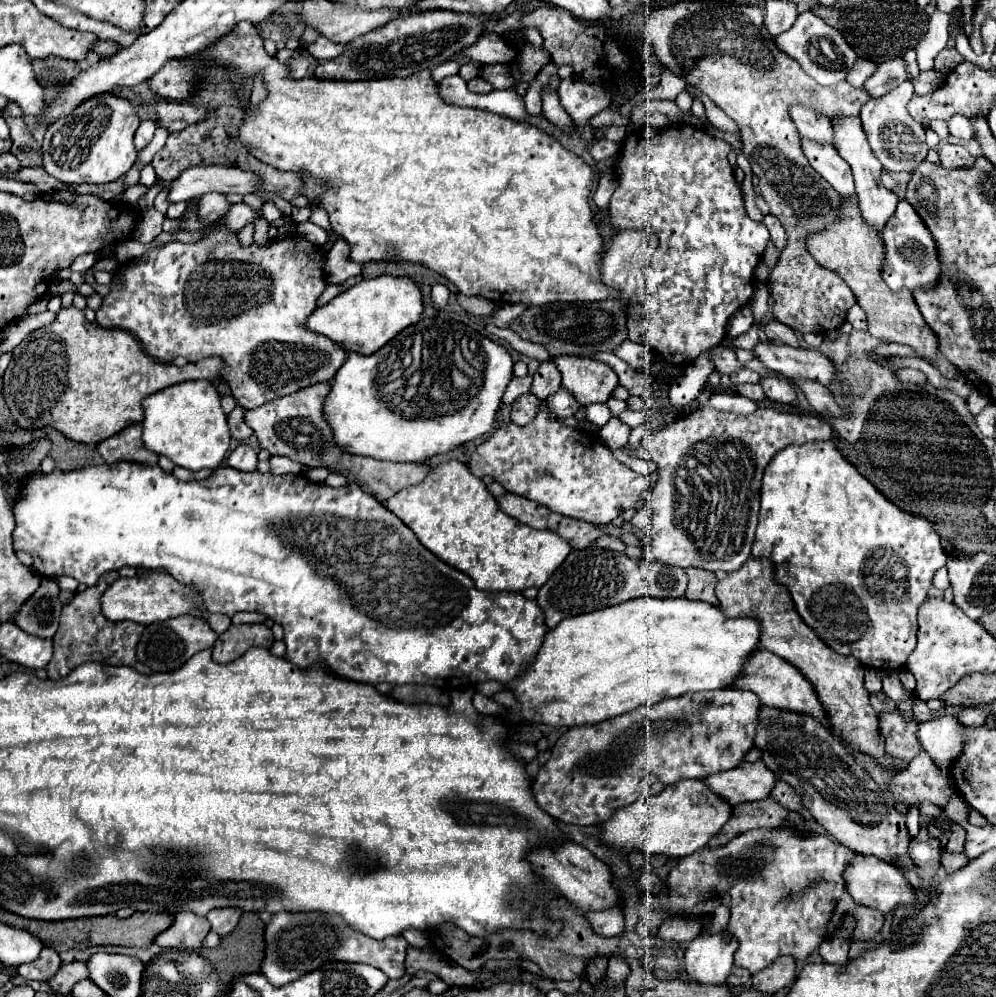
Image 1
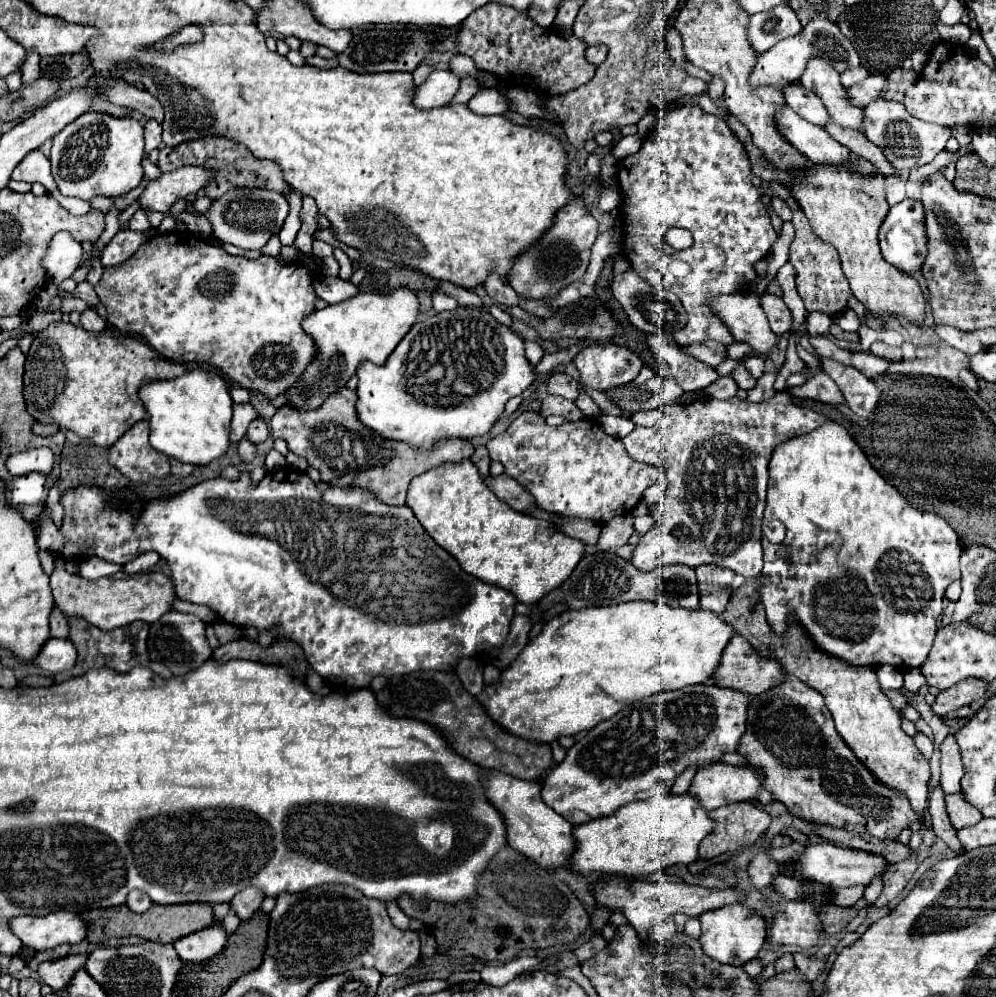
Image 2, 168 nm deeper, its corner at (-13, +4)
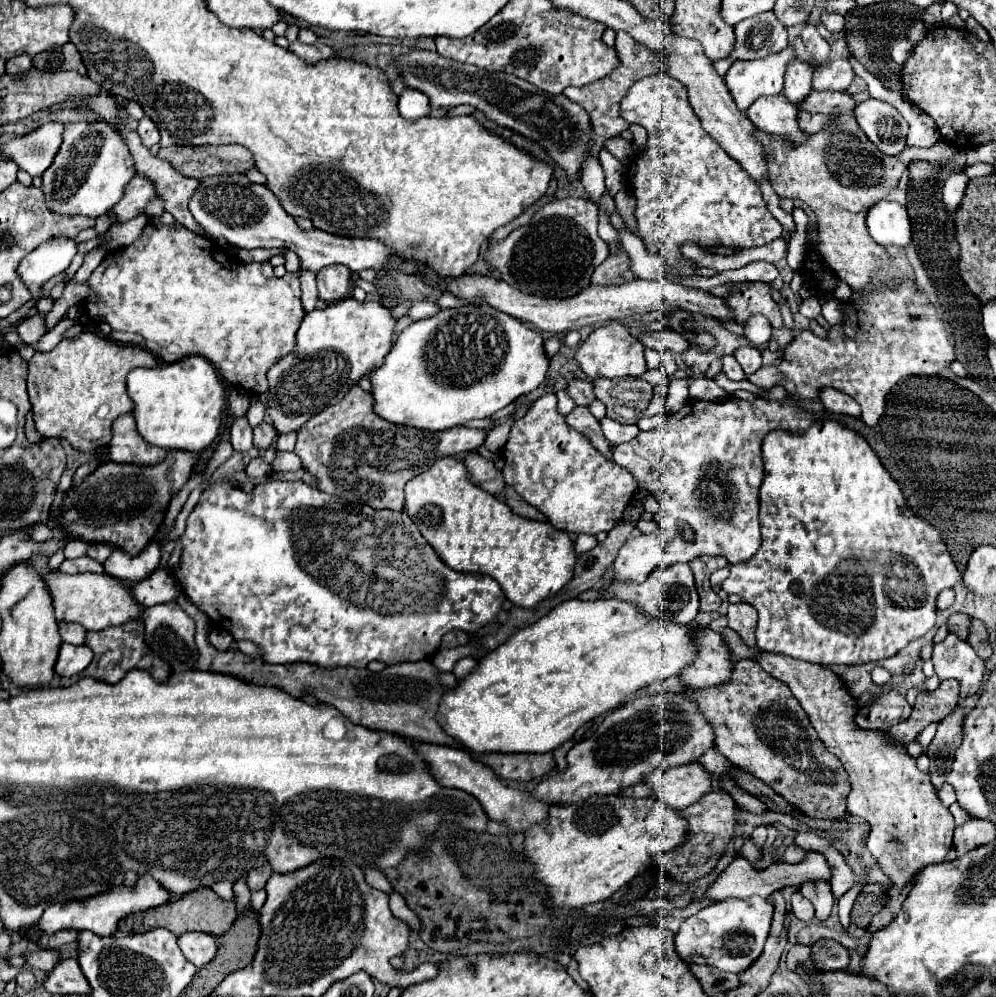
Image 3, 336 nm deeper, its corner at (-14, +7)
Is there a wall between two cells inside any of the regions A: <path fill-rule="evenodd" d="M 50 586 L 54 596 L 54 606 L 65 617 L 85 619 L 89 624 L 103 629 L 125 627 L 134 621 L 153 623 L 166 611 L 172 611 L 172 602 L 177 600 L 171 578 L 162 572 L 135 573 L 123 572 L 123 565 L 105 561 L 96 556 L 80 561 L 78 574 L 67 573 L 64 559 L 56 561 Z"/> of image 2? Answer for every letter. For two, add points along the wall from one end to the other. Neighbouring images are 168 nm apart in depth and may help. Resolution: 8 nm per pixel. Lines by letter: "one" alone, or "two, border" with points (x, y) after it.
A: two, border (122, 572), (117, 571), (109, 576), (102, 576), (95, 580), (90, 580), (78, 574)

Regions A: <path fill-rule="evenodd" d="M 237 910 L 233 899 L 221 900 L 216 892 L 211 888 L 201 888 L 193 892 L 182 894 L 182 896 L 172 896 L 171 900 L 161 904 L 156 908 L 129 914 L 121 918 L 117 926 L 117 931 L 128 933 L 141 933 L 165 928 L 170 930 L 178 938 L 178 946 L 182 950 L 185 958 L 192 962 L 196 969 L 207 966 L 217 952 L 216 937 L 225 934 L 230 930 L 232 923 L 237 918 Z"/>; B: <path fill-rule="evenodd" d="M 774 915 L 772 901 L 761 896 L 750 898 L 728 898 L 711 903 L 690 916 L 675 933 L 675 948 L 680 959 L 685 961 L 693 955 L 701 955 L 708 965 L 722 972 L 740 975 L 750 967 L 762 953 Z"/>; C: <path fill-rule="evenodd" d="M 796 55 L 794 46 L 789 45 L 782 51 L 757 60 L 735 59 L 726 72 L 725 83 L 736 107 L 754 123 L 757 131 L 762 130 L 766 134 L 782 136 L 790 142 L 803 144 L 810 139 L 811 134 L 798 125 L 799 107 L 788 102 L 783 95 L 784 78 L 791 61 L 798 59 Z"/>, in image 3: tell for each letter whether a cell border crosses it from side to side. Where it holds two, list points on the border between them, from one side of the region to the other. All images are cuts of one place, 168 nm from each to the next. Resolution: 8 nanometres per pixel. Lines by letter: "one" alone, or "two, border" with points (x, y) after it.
A: two, border (177, 936), (196, 930), (211, 933), (215, 937)
B: one
C: two, border (782, 93), (758, 97), (746, 109), (745, 113)

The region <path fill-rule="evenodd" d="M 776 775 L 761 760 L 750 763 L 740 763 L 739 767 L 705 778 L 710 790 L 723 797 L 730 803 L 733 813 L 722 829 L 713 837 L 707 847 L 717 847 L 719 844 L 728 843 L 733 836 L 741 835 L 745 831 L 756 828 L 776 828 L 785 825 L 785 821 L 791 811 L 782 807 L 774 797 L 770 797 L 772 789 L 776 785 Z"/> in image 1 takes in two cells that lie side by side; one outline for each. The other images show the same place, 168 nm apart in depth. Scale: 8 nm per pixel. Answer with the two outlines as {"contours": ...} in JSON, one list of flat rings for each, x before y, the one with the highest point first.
{"contours":[[[761,760,742,762,739,767,705,778,708,788,728,801,732,808,747,801,767,799,776,781,774,772]],[[774,797,759,801,747,801,733,807,733,813,722,829,713,837,707,847,728,843,733,836,756,828,776,828,785,825,791,811,782,807]]]}

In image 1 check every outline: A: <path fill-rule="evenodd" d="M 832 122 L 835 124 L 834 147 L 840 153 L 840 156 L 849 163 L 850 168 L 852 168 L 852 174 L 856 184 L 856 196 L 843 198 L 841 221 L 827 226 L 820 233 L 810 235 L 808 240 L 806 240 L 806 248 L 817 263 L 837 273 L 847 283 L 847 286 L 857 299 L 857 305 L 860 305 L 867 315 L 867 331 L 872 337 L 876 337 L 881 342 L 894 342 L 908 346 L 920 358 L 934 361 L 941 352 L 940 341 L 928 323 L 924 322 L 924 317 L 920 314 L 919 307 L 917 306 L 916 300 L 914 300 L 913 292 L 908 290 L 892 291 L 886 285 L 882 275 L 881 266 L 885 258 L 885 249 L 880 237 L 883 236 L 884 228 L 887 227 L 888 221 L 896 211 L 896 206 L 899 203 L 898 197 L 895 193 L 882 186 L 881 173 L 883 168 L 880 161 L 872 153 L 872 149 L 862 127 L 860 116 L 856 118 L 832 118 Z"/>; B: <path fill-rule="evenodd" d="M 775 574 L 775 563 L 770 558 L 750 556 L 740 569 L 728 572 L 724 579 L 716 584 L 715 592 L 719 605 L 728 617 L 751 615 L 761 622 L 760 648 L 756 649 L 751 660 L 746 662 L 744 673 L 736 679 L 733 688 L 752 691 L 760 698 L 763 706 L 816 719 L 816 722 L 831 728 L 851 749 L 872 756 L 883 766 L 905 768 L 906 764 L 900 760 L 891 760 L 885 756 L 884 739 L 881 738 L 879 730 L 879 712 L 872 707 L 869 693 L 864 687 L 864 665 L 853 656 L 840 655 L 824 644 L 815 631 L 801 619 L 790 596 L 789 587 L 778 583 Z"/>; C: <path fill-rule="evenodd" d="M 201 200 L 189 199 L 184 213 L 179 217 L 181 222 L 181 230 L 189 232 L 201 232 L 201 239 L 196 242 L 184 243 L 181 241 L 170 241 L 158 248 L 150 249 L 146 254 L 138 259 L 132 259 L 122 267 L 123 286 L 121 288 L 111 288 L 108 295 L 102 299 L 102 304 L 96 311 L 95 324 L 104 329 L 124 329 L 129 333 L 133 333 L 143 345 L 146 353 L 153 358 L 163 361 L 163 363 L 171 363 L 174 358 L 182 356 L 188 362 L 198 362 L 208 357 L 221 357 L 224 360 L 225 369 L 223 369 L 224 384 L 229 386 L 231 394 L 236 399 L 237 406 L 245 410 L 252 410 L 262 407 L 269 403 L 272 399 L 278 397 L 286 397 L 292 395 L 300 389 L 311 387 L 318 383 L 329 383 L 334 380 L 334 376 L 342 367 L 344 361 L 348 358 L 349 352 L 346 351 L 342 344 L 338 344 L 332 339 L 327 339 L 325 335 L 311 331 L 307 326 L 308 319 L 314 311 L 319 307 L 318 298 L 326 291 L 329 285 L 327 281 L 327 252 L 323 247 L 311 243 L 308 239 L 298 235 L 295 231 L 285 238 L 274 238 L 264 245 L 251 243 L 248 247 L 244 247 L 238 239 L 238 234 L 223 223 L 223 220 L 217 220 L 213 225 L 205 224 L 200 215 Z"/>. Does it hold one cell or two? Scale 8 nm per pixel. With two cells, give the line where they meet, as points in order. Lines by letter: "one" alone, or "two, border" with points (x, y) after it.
A: two, border (856, 195), (860, 217), (879, 237)
B: two, border (760, 647), (787, 659), (809, 681), (819, 696), (830, 727)
C: one

